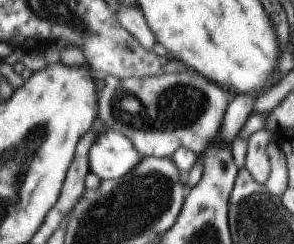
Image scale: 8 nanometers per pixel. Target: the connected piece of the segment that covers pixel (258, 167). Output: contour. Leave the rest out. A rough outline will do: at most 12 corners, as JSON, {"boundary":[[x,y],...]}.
{"boundary":[[261,129],[250,138],[245,167],[258,183],[271,174],[268,146],[276,134]]}

